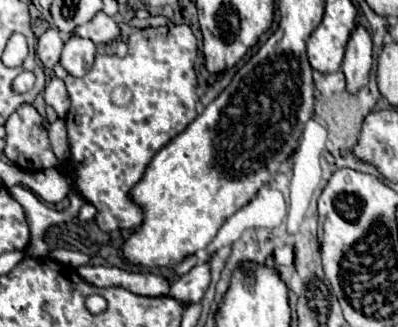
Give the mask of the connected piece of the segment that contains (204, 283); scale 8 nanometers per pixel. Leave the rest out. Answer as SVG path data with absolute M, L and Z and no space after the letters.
M209 262L197 264L195 268L191 268L191 272L183 274L181 278L177 278L171 284L171 292L169 296L177 298L183 304L195 304L203 298L205 290L209 288L211 282L211 266Z

